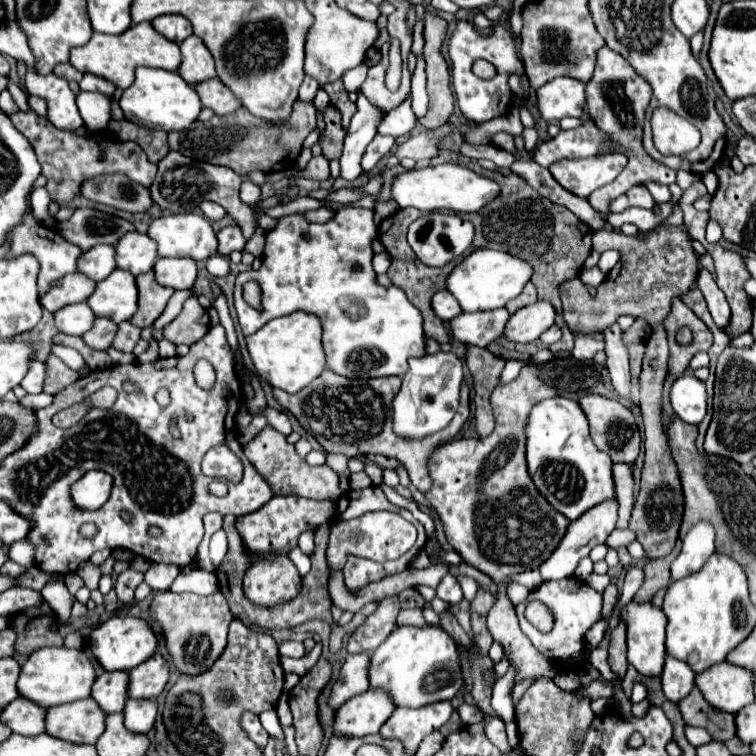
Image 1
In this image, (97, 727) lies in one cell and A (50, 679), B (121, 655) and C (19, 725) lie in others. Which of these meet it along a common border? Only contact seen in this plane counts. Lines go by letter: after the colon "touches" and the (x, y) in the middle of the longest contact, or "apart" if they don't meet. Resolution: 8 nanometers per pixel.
A: touches (67, 702)
B: apart
C: touches (44, 720)

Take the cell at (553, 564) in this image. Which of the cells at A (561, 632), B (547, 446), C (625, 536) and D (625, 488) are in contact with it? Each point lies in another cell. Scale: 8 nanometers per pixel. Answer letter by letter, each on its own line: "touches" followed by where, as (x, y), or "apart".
A: touches (559, 578)
B: touches (590, 507)
C: touches (609, 535)
D: touches (618, 511)

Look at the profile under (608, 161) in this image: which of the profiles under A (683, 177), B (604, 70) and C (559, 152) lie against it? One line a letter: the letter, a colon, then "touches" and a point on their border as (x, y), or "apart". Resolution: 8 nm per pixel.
A: apart
B: touches (617, 176)
C: touches (572, 158)

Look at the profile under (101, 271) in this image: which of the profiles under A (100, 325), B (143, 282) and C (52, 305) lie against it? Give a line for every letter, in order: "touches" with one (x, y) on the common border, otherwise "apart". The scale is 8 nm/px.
A: apart
B: apart
C: touches (86, 276)

